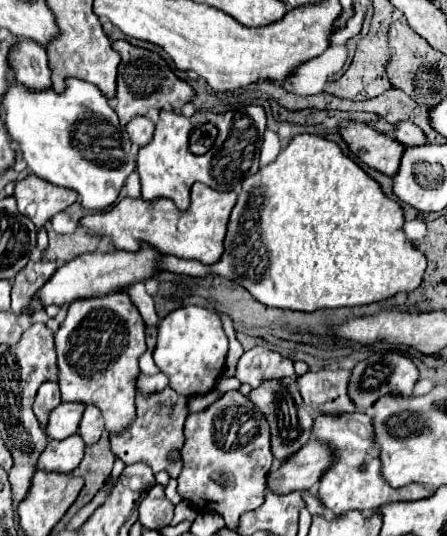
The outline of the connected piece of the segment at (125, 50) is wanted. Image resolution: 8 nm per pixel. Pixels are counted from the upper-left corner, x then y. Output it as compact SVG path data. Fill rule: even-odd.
M115 40L113 48L121 54L121 64L117 74L117 92L115 98L109 100L109 104L119 114L123 126L135 116L145 116L151 108L171 106L173 110L181 110L187 102L195 98L195 90L185 80L177 78L171 66L157 52L133 46L125 40Z

